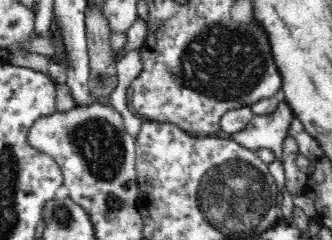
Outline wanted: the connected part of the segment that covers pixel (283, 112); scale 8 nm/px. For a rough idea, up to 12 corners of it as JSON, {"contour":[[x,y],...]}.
{"contour":[[282,100],[276,114],[254,115],[228,139],[255,153],[268,149],[280,160],[294,118]]}

